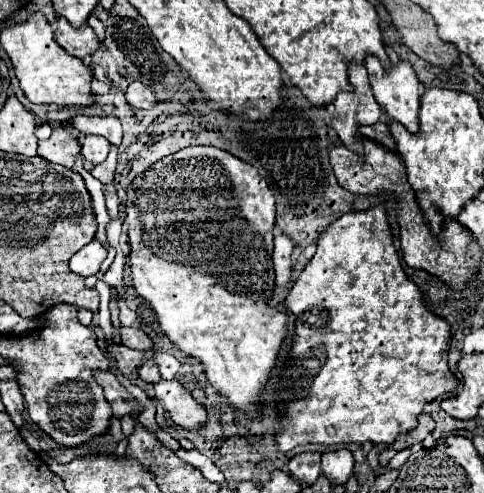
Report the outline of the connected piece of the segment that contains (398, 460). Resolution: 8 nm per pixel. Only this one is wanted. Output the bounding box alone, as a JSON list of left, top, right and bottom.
[387,448,412,470]

